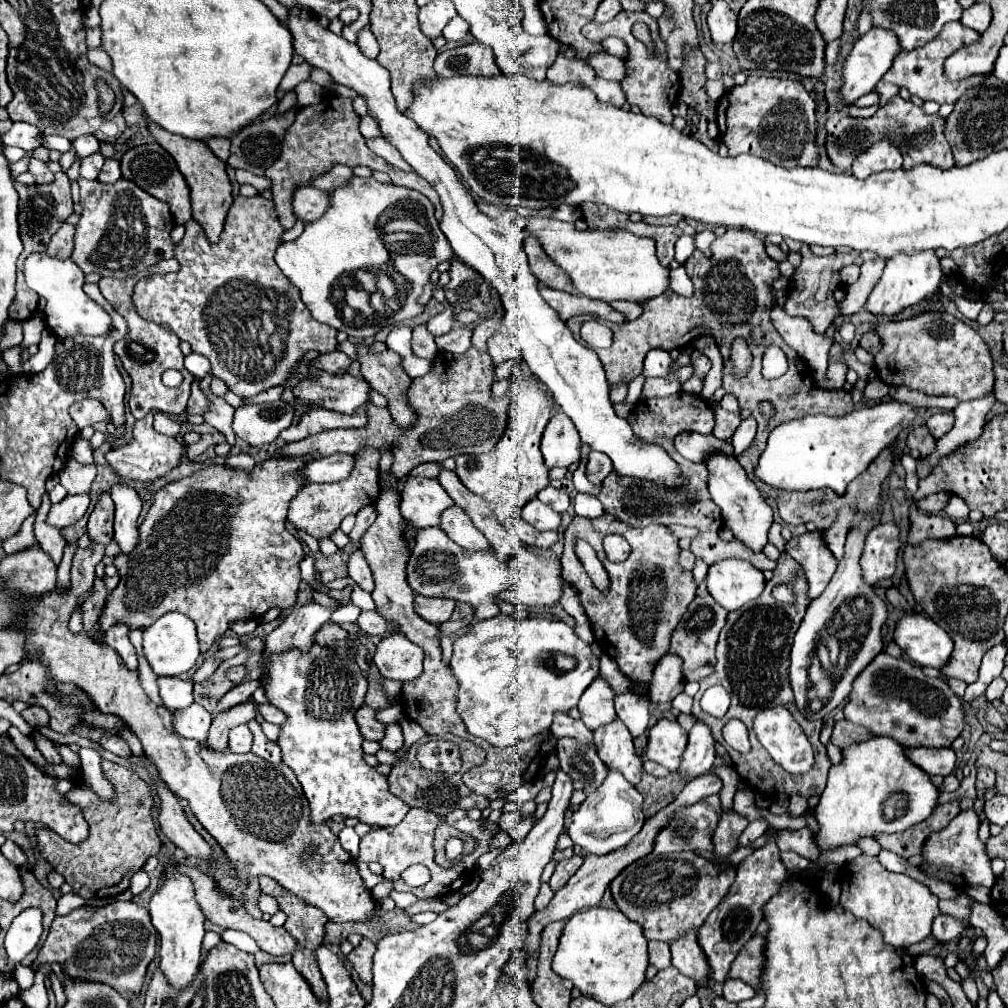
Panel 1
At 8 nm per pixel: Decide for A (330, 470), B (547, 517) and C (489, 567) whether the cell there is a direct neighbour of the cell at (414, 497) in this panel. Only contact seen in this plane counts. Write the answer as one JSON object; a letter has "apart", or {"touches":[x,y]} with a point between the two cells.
{"A":"apart","B":"apart","C":{"touches":[428,526]}}

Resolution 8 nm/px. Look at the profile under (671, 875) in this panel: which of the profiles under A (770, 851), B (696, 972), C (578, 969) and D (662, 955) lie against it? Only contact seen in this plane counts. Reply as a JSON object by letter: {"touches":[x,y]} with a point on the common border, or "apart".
{"A":{"touches":[720,900]},"B":{"touches":[683,935]},"C":{"touches":[634,921]},"D":{"touches":[659,940]}}

